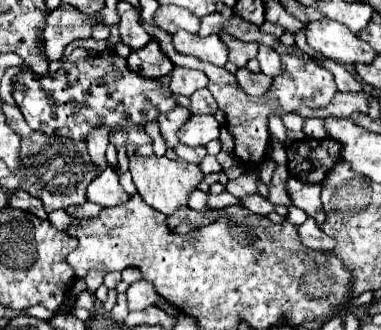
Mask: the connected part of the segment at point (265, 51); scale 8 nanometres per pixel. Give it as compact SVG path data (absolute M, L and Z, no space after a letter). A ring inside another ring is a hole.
M259 45L259 55L257 55L257 61L259 61L259 65L261 65L261 71L263 71L265 75L271 75L271 77L275 77L275 75L283 73L281 55L279 55L275 49L267 47L267 45Z

